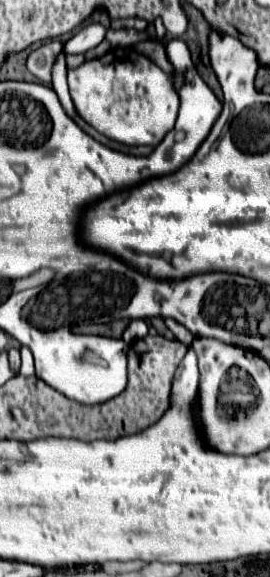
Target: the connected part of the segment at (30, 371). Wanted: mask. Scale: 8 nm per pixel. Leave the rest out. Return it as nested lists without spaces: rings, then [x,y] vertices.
[[[22,346],[20,349],[21,367],[18,375],[32,376],[35,374],[35,366],[32,352],[28,347]]]

